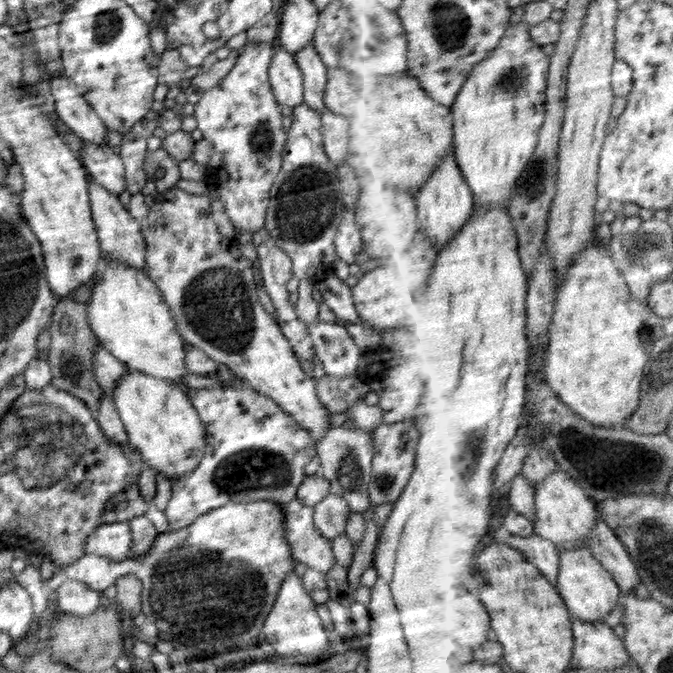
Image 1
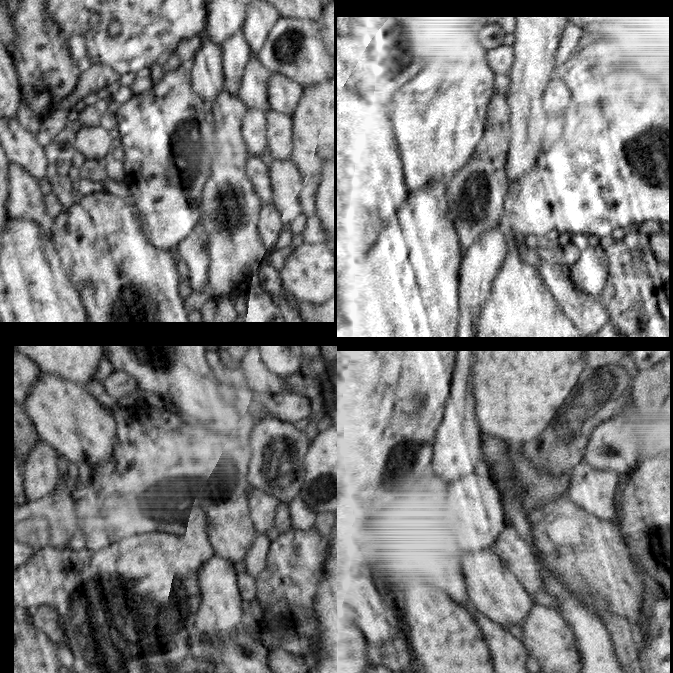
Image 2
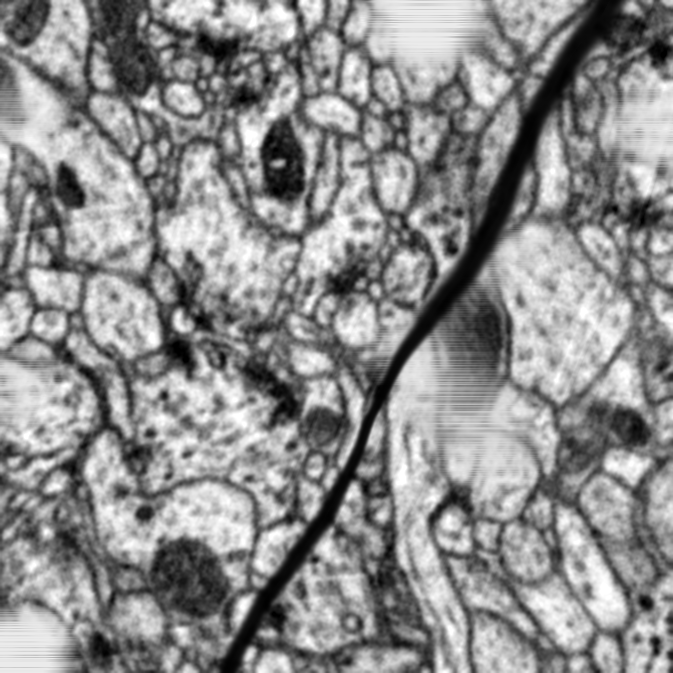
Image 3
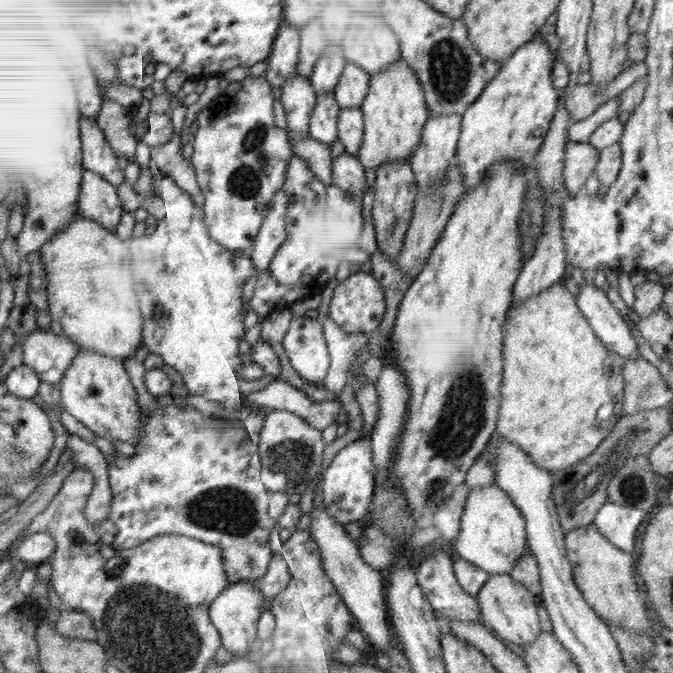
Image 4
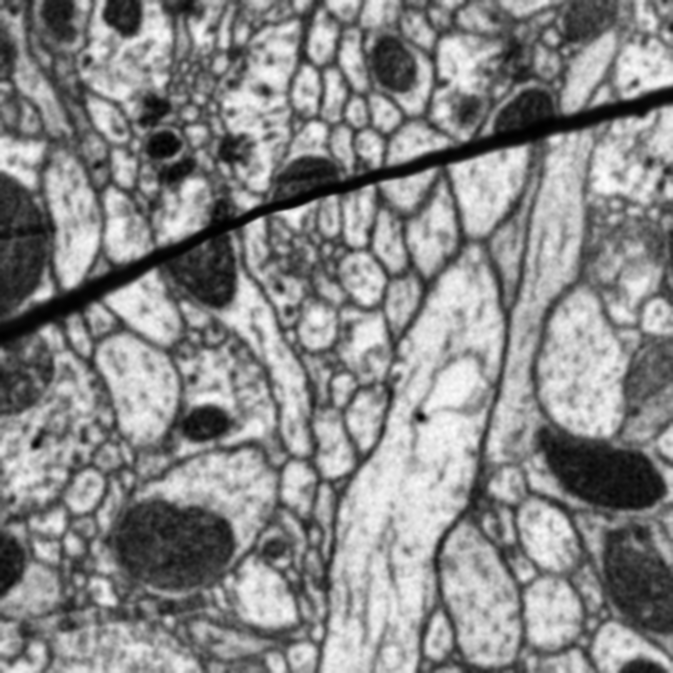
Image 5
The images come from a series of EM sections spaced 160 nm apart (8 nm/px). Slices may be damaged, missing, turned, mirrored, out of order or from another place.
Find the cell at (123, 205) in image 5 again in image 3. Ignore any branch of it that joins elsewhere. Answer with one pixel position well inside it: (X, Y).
(112, 113)

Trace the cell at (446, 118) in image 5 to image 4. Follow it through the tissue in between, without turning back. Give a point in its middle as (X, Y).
(452, 74)

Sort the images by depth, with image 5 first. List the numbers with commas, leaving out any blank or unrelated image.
5, 1, 2, 4, 3

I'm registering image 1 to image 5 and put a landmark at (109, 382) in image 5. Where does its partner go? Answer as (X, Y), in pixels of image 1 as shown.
(141, 448)

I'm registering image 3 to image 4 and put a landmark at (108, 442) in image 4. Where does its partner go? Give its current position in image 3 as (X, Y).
(141, 388)

